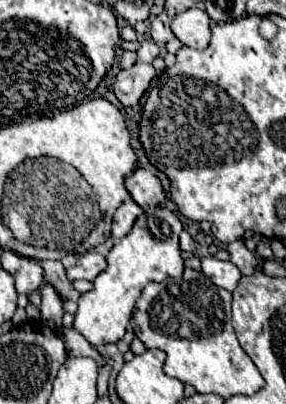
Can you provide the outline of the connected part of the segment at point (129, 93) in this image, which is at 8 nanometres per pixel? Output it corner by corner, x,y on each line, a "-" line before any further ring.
134,63
130,69
122,69
114,81
114,95
124,107
136,105
148,89
154,75
154,67
146,63

